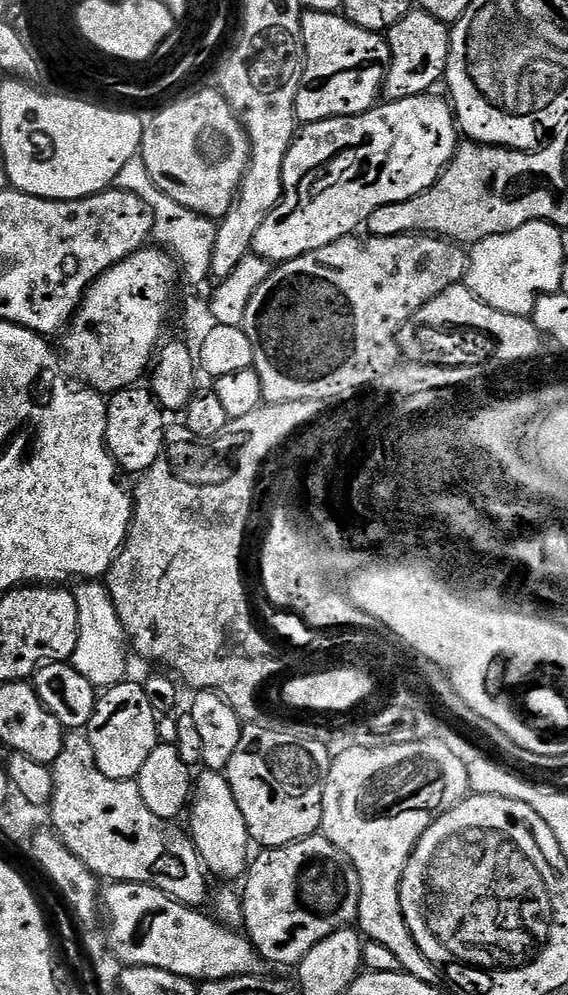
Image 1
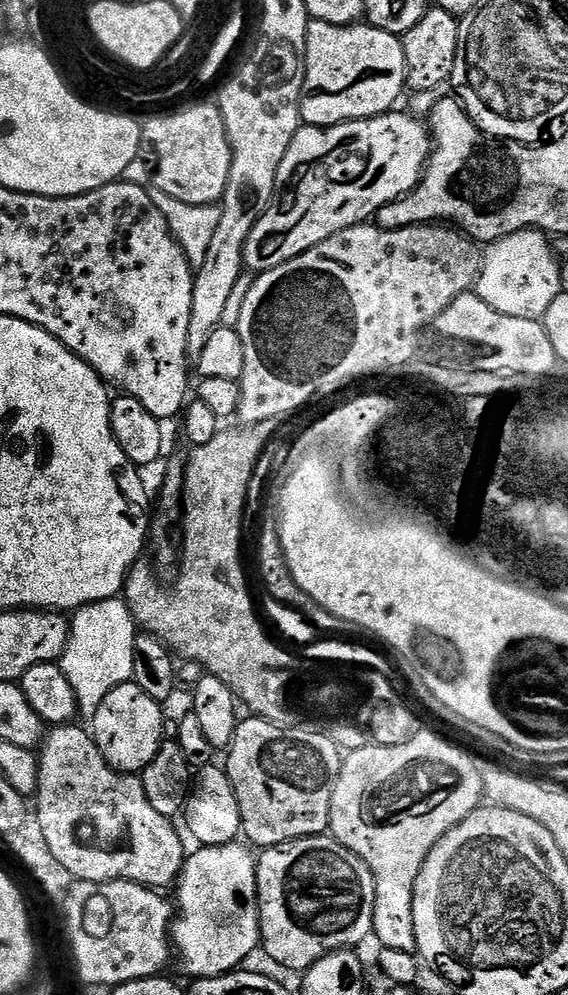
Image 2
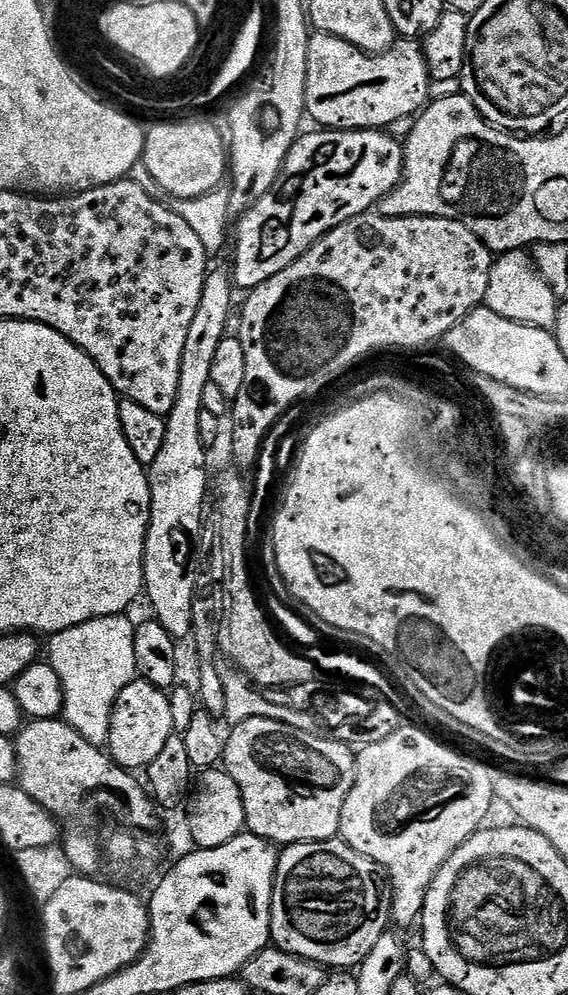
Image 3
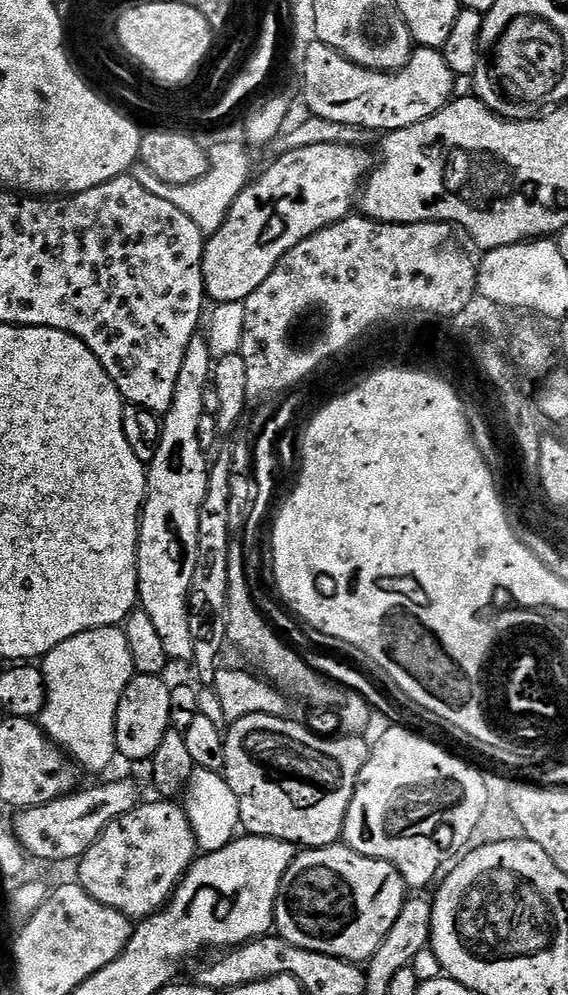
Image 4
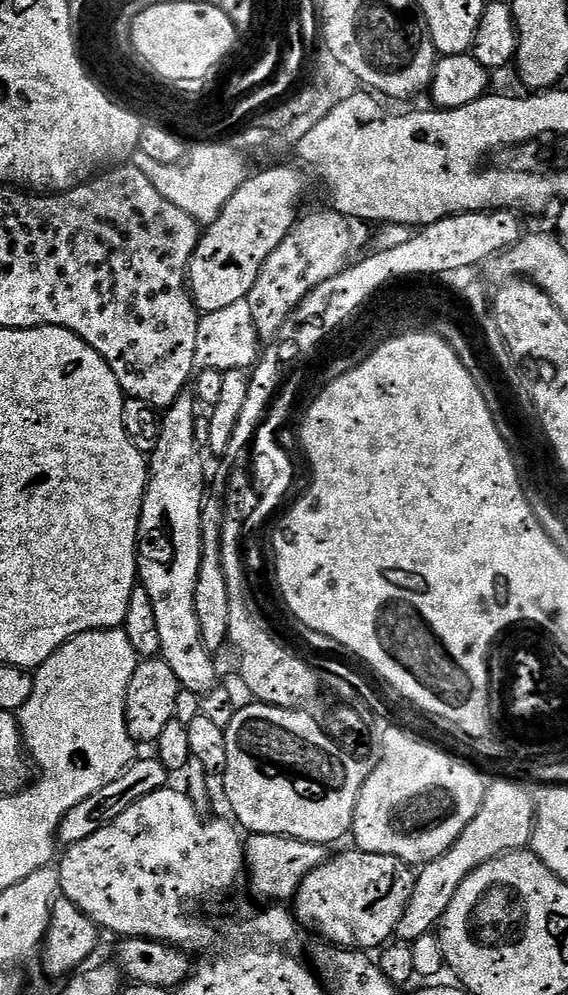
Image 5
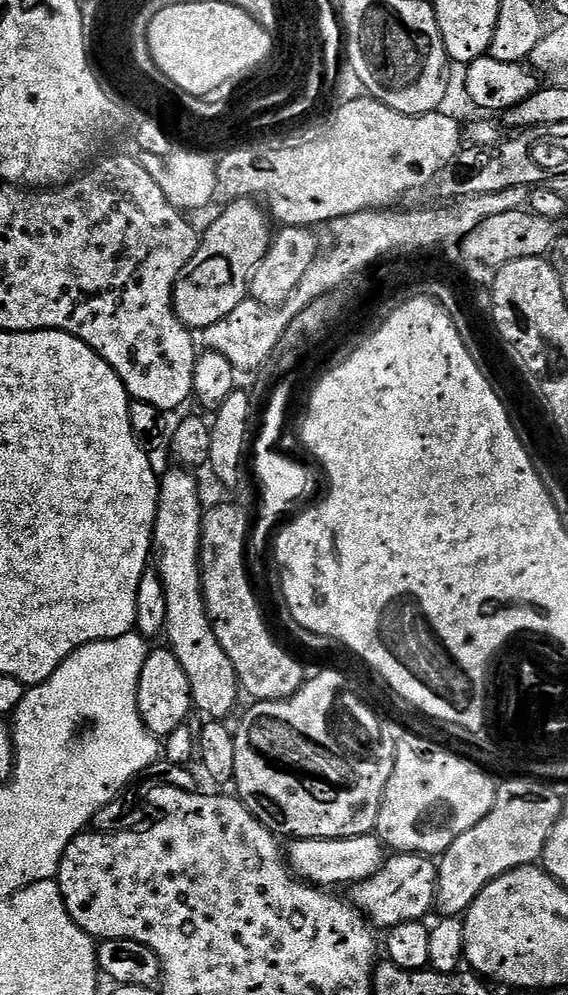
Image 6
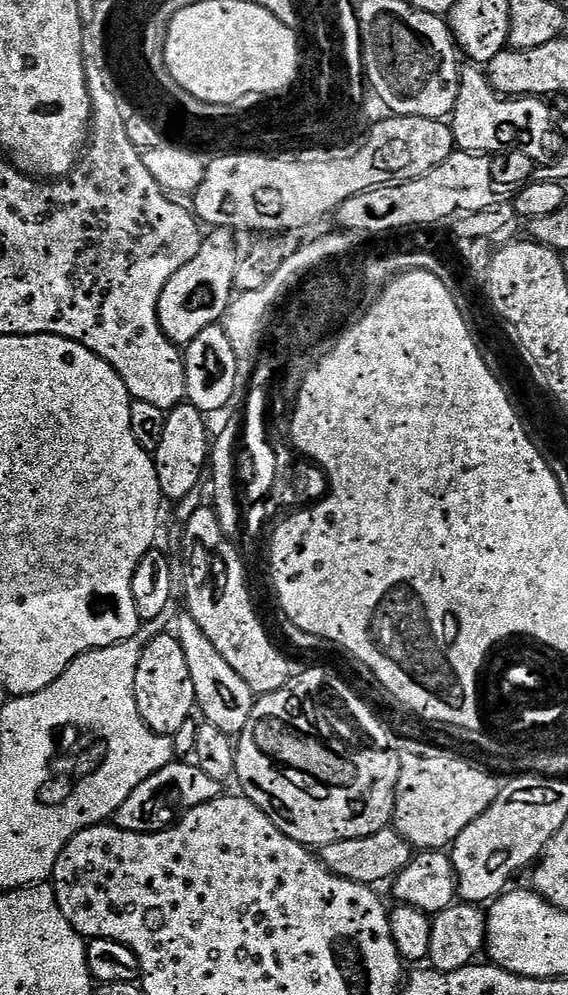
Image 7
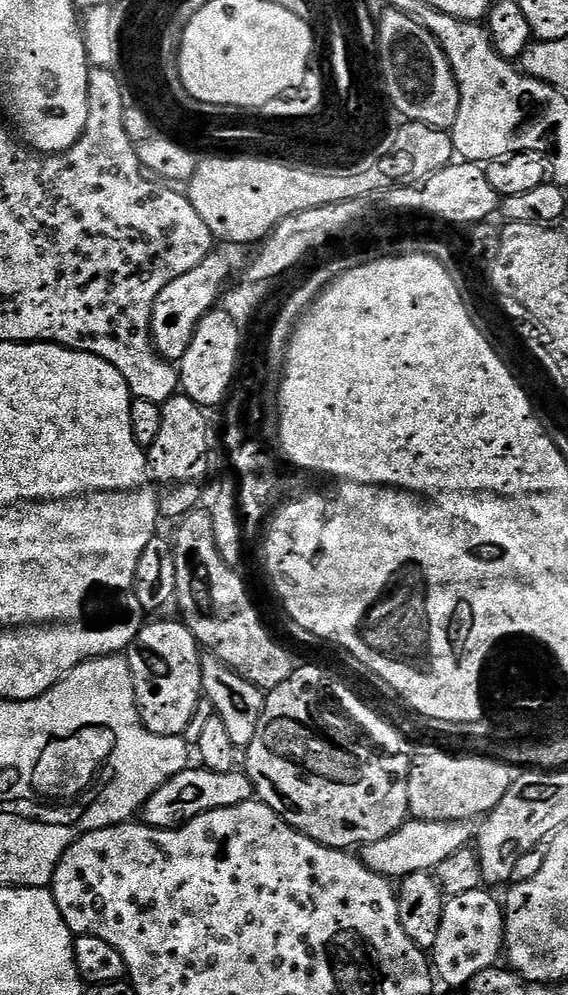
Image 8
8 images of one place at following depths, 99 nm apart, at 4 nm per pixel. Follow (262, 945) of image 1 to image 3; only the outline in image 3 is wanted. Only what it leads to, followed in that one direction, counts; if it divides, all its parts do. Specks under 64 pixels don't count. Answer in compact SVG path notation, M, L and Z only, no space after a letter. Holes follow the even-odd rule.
M343 840L290 844L279 853L272 887L271 943L275 947L328 970L352 970L370 954L370 950L374 950L389 924L390 885L385 873Z

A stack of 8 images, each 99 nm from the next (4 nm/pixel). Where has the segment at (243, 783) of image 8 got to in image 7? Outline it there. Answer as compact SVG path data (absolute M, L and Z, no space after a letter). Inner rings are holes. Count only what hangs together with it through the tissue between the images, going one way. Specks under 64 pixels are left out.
M173 762L150 774L146 782L142 782L133 790L130 798L126 798L122 806L118 806L114 824L127 832L165 832L174 823L172 808L178 807L179 804L184 810L197 808L206 802L217 800L221 795L221 781L210 778L210 774L197 768L195 763Z

